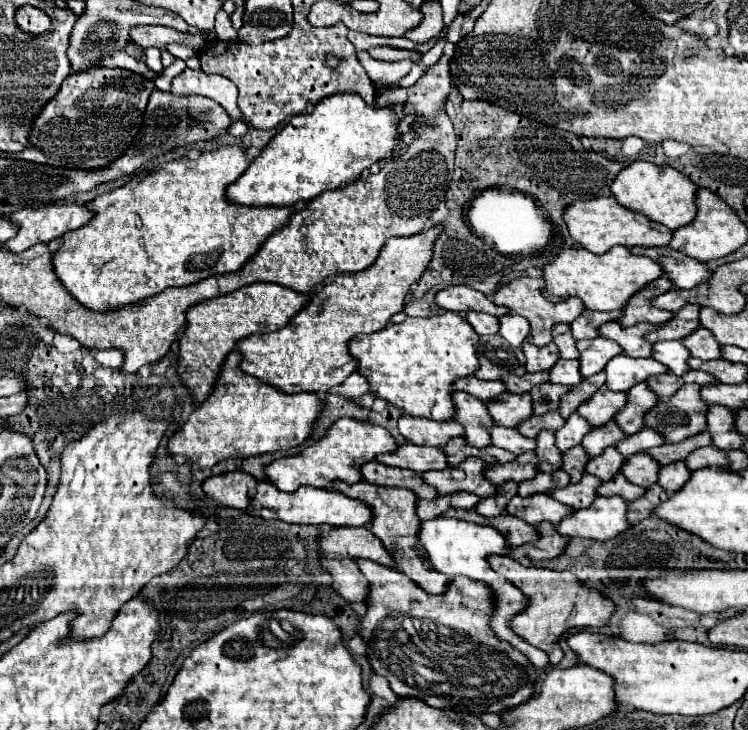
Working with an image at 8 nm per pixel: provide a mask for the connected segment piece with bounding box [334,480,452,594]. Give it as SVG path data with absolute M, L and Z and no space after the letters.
M334 482L334 490L346 494L348 498L356 498L362 500L366 504L370 504L374 508L374 522L370 526L372 534L378 536L384 544L384 548L394 556L396 560L396 570L400 570L402 574L410 576L420 588L424 588L428 594L444 594L448 590L448 584L452 582L450 576L444 576L440 572L436 572L426 556L424 550L420 550L420 542L418 542L418 530L420 530L420 518L416 514L416 502L418 496L408 490L408 488L388 488L388 486L376 486L370 482L358 482L358 484L344 484L344 482Z

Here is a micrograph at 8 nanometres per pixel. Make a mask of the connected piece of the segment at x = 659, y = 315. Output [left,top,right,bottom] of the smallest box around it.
[620,276,674,326]

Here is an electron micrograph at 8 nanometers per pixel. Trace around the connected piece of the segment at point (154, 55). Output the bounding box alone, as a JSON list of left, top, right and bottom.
[144,47,162,72]

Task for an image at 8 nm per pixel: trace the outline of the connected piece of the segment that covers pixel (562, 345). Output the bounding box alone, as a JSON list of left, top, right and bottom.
[554,324,580,358]

